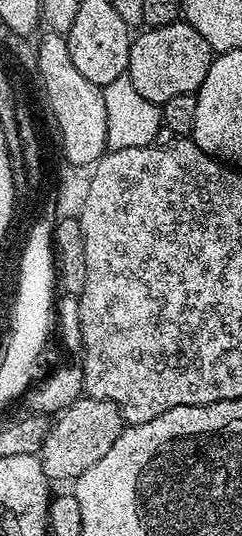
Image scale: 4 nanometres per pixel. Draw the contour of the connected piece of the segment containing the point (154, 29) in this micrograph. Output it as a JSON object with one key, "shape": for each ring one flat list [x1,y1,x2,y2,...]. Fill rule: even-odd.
{"shape":[[185,20,140,29,132,37,126,77,145,100,161,104,172,96,195,94,211,67,210,44],[140,32,140,34,138,34]]}

